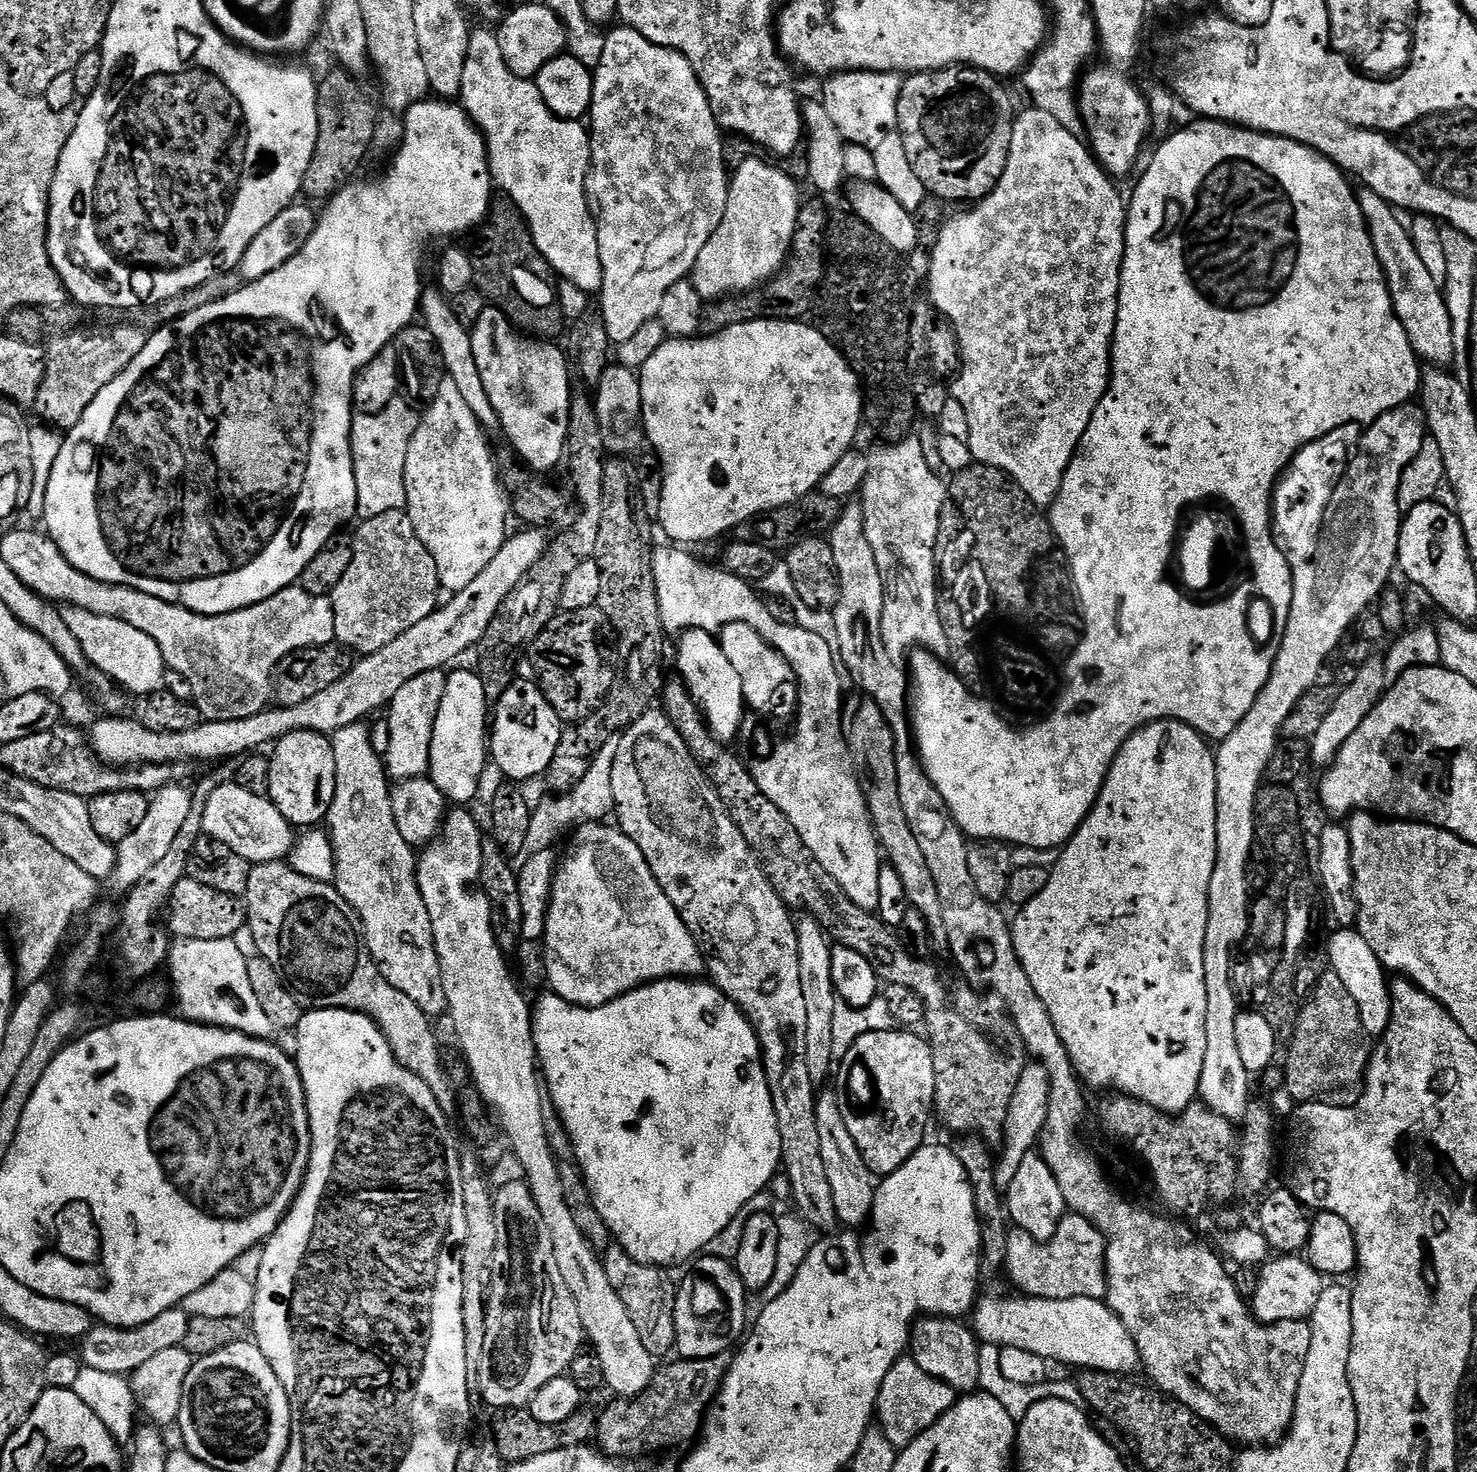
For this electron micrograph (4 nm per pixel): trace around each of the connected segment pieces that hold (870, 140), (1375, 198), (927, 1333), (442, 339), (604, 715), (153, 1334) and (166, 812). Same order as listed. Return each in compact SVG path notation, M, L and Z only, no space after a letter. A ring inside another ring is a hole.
M837 72L823 81L822 103L838 126L838 134L849 144L874 150L886 134L897 131L898 98L904 80L895 72Z
M1364 190L1358 196L1364 221L1368 224L1368 233L1372 236L1372 245L1378 262L1384 271L1388 283L1388 293L1392 299L1392 313L1402 322L1406 338L1412 344L1417 357L1432 366L1448 366L1453 363L1452 331L1450 316L1441 285L1430 278L1426 265L1418 258L1414 242L1408 237L1408 228L1399 220L1397 209L1387 204L1378 194Z
M926 1316L917 1319L912 1326L910 1341L910 1358L934 1378L946 1382L957 1394L968 1394L979 1385L978 1358L980 1344L971 1327L968 1328L956 1318L943 1316ZM973 1387L973 1388L972 1388Z
M431 287L423 289L418 312L422 317L423 327L430 330L432 340L442 354L447 379L453 380L457 384L458 391L462 394L466 406L470 406L470 414L474 414L474 418L478 418L480 427L484 429L485 433L499 433L501 431L500 419L494 410L494 406L490 406L490 394L486 394L486 385L482 383L482 374L478 374L478 362L474 358L472 333L458 322L458 318L454 318L449 297L445 296L439 287Z
M628 458L605 459L602 522L599 523L594 559L598 562L598 570L602 570L602 594L598 594L598 606L618 637L618 675L604 705L597 712L561 731L558 750L546 773L546 781L553 793L566 793L581 781L590 770L593 758L609 747L643 712L649 711L655 700L657 703L666 683L666 633L654 586L652 528L654 521L647 516L643 505L635 463Z
M177 1306L158 1314L158 1318L150 1318L137 1328L115 1328L109 1324L97 1323L79 1341L78 1355L83 1367L90 1370L102 1370L106 1374L118 1374L127 1377L138 1370L150 1358L162 1354L162 1350L179 1348L184 1343L190 1330L190 1317L184 1313L183 1307Z
M180 782L167 784L155 793L148 801L146 818L140 823L138 830L134 830L134 834L122 838L122 842L115 845L116 869L112 871L110 884L113 884L120 894L127 893L128 889L142 882L143 876L161 858L166 858L166 853L169 852L170 845L174 842L174 834L178 834L178 830L182 830L182 822L190 818L192 792L184 787L185 785Z

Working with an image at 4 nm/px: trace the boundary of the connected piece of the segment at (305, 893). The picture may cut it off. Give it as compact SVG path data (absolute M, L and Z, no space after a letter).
M284 860L262 862L250 867L250 878L246 882L246 894L243 896L244 907L248 909L246 927L257 944L260 956L278 970L286 990L298 998L298 1002L306 1010L314 1008L341 1008L351 1012L360 1012L378 1025L386 1042L390 1042L390 1050L394 1050L394 1058L410 1074L422 1078L426 1086L438 1098L438 1106L450 1117L458 1112L458 1088L452 1085L448 1072L444 1069L444 1060L440 1057L440 1040L432 1029L433 1021L402 990L394 990L386 978L378 970L374 958L364 941L364 927L350 902L342 898L342 894L332 884L318 882L314 878L306 878L306 874L298 874L291 863Z

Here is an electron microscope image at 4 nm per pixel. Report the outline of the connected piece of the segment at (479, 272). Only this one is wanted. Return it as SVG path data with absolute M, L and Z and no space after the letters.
M503 194L492 197L492 205L488 207L488 217L484 219L478 231L475 233L476 245L470 248L472 265L474 266L474 284L480 289L485 301L491 307L500 309L505 314L511 314L513 328L533 338L539 338L545 342L555 341L560 331L566 328L564 315L560 312L556 302L557 281L554 279L552 267L546 262L544 255L538 250L534 242L532 232L524 220L522 210L511 198Z

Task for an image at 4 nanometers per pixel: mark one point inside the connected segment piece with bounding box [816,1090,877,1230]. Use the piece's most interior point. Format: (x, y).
(853, 1187)

